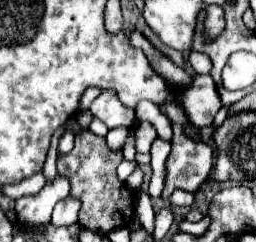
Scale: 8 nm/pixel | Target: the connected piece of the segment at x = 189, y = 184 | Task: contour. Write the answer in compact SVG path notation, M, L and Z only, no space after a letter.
M168 103L166 107L162 107L162 113L172 121L172 129L174 129L174 137L172 137L172 153L166 159L166 179L164 179L164 191L162 191L162 199L168 199L172 195L172 191L176 189L184 189L184 191L198 191L200 185L208 179L210 169L214 165L214 155L212 149L206 143L194 143L192 139L188 139L182 133L182 125L188 121L186 115L182 113L182 109L178 109L176 103Z

